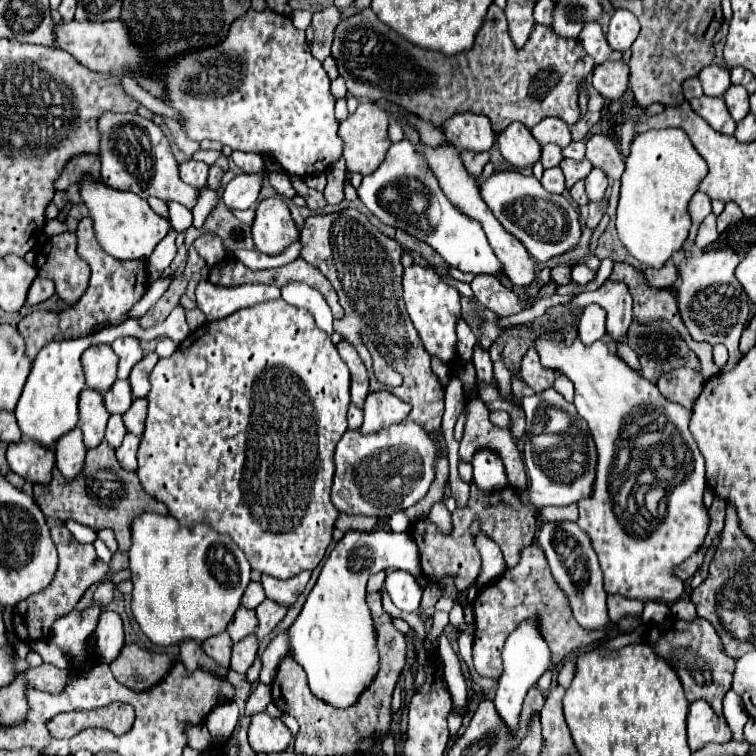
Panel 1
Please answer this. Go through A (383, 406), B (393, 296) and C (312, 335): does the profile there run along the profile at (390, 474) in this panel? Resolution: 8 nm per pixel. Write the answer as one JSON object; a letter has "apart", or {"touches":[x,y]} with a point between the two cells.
{"A":{"touches":[381,429]},"B":{"touches":[420,426]},"C":{"touches":[334,472]}}

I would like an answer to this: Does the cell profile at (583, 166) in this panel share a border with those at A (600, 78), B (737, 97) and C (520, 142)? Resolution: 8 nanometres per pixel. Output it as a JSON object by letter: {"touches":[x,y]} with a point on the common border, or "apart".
{"A":"apart","B":"apart","C":"apart"}

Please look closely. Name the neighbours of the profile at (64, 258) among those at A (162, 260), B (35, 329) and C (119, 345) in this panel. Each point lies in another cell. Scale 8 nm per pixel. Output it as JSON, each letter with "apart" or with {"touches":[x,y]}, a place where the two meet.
{"A":"apart","B":{"touches":[88,267]},"C":"apart"}

